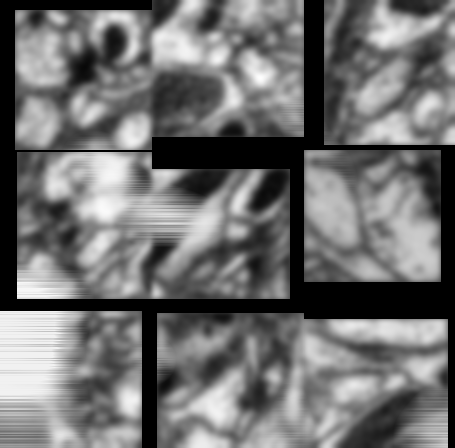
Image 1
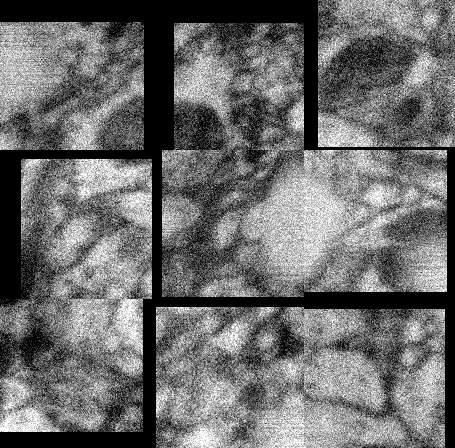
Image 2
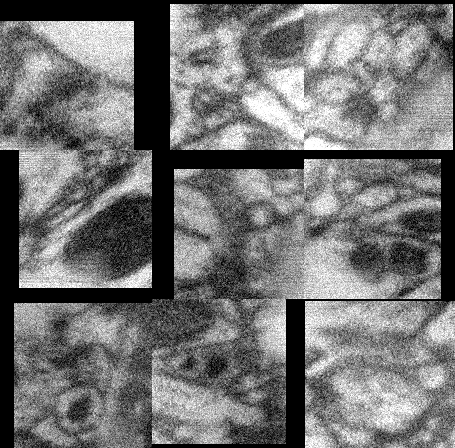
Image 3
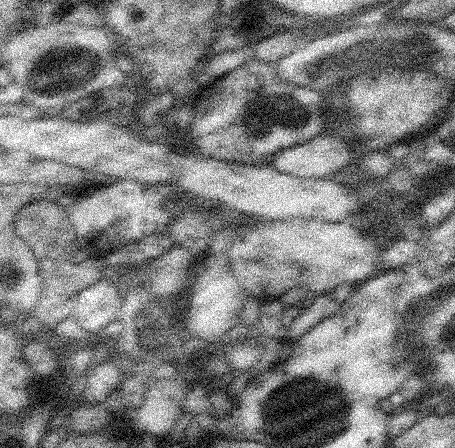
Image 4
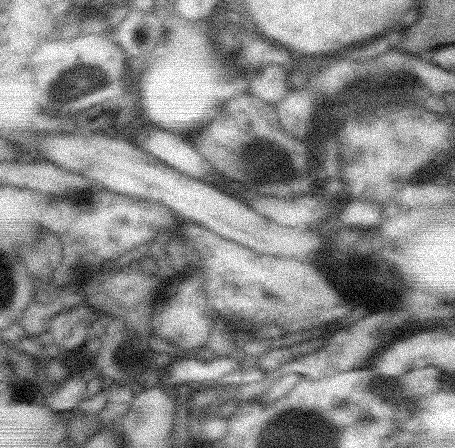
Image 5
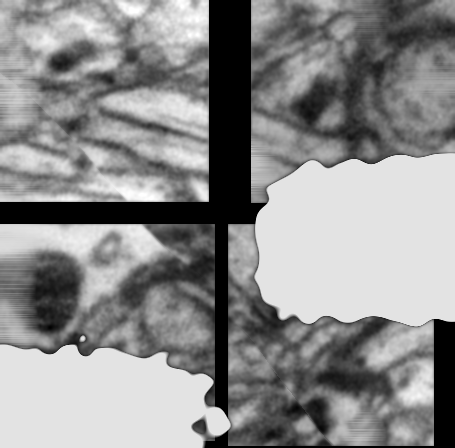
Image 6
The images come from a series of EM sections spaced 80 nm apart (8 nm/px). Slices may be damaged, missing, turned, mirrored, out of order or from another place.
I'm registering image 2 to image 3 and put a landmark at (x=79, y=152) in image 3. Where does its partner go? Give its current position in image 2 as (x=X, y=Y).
(x=96, y=45)

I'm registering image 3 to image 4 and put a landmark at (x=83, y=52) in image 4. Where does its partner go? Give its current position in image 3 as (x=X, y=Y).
(x=197, y=304)

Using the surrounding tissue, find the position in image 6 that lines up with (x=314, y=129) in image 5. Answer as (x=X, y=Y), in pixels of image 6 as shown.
(x=367, y=59)

